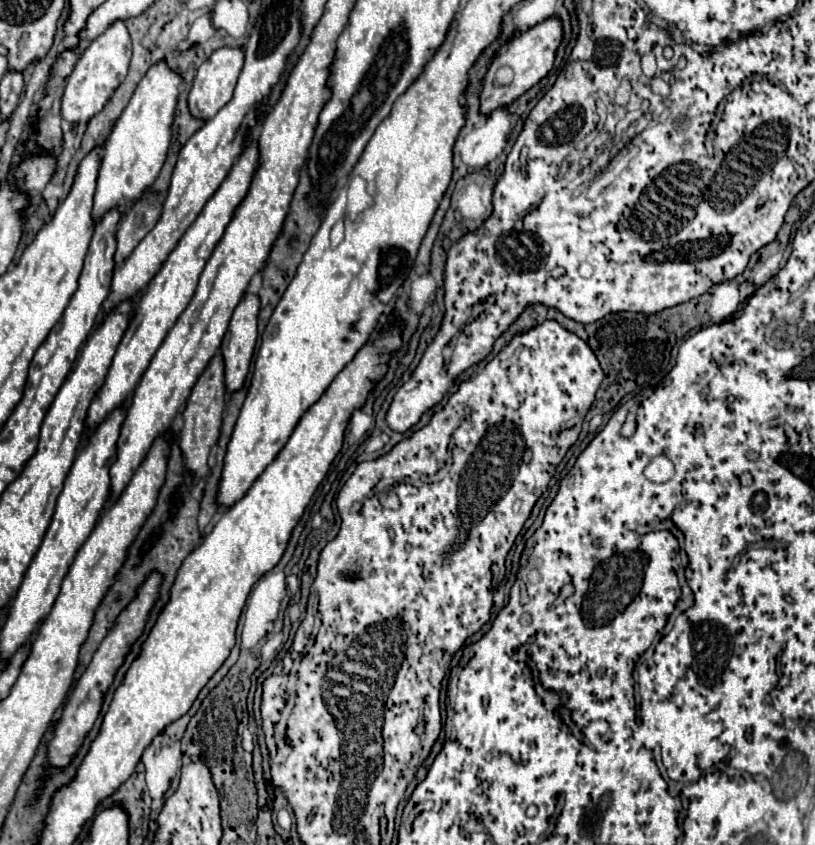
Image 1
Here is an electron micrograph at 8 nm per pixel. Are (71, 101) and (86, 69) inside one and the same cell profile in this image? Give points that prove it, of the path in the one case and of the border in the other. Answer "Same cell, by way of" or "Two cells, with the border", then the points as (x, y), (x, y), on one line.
Same cell, by way of (71, 92)

